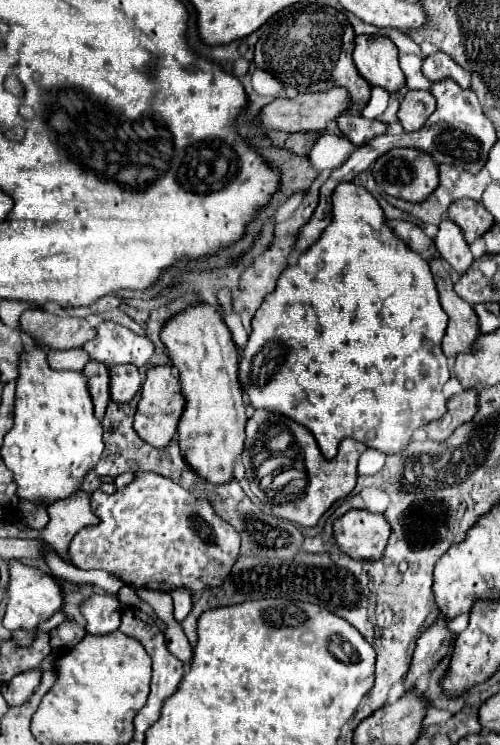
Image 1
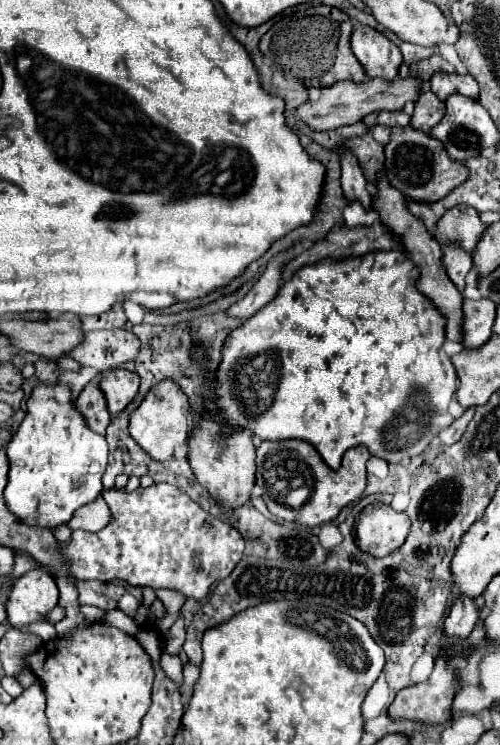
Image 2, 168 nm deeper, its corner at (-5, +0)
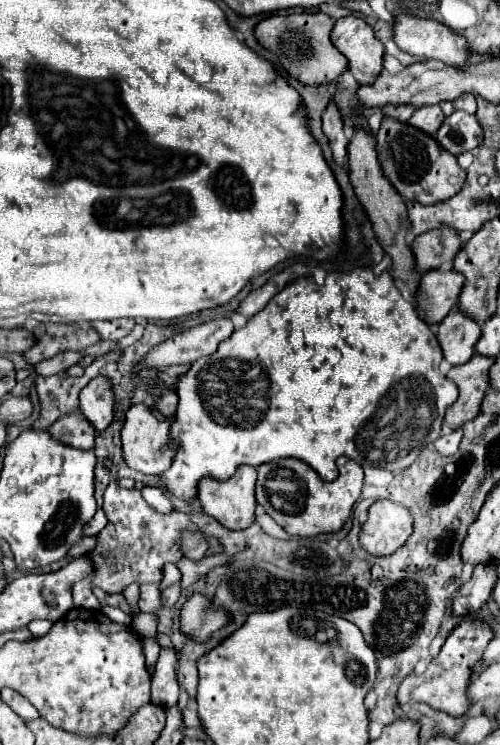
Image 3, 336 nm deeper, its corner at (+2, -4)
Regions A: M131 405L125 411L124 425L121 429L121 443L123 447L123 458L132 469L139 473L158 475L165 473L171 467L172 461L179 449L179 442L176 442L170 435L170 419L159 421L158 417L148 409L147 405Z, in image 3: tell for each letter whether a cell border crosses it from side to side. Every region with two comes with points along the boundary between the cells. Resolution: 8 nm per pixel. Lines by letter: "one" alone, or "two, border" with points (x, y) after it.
A: one

